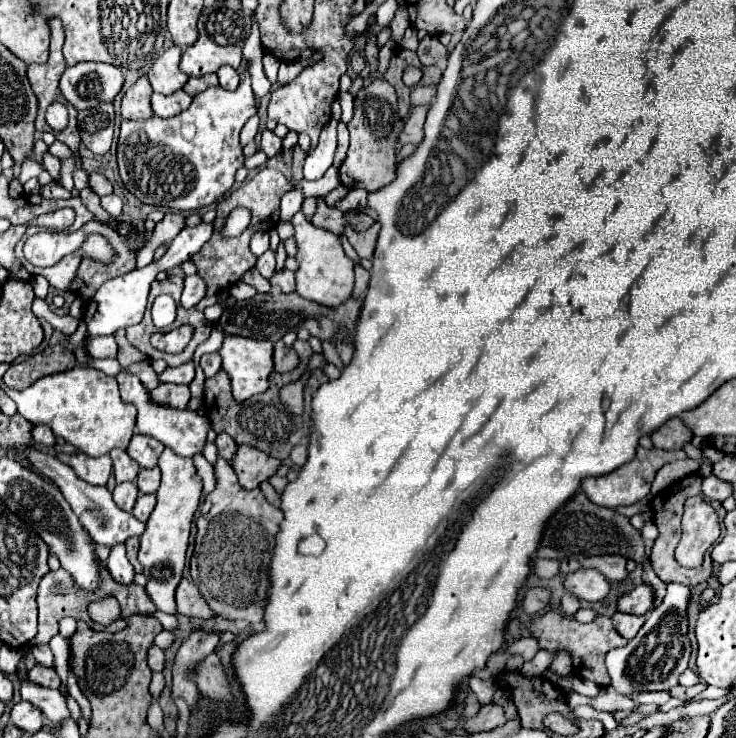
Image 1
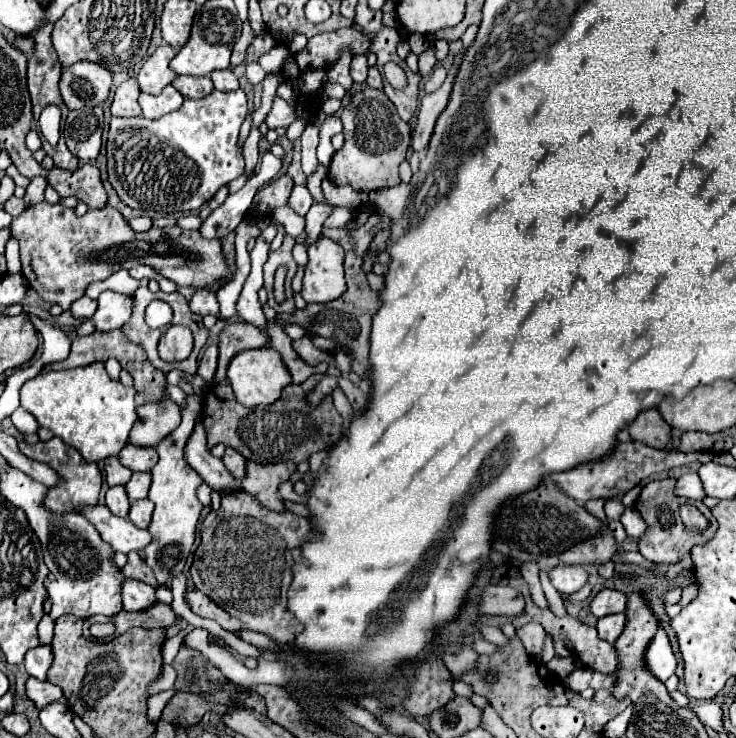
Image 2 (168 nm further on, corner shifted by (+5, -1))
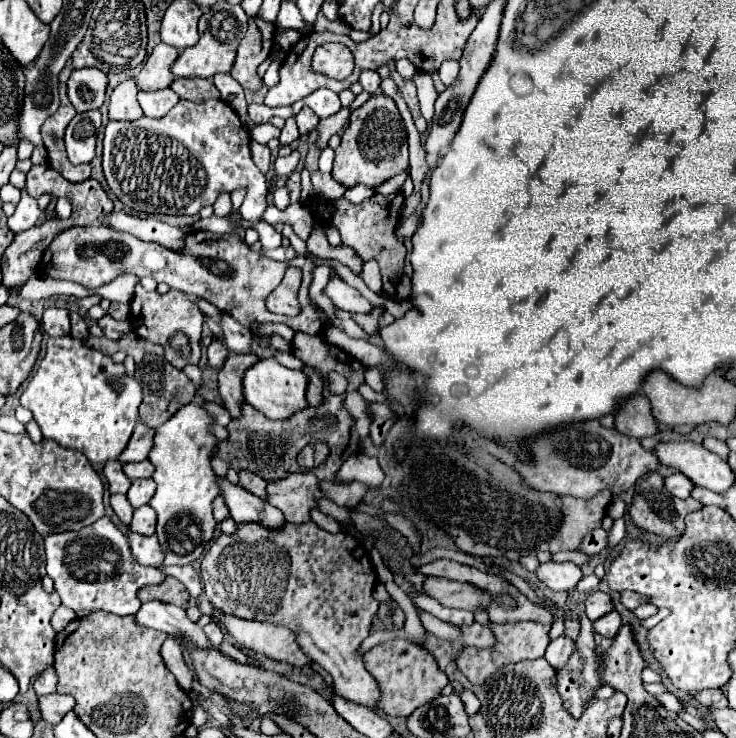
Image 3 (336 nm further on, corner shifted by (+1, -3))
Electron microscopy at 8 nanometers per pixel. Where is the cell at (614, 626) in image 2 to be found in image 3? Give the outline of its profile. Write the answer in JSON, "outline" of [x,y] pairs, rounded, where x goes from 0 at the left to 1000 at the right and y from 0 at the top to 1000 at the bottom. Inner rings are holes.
{"outline":[[[833,827],[833,829],[822,832],[822,835],[817,835],[811,843],[806,843],[806,851],[817,862],[822,862],[822,864],[836,864],[838,856],[841,856],[841,851],[844,851],[844,835],[841,835],[841,829]]]}

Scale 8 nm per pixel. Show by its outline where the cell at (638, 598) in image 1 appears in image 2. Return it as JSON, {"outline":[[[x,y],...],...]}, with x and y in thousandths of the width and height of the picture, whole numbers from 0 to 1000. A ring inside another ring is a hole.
{"outline":[[[819,797],[806,808],[806,813],[800,818],[800,827],[808,837],[819,837],[825,832],[846,829],[849,827],[849,813],[852,813],[849,805],[844,805],[838,799],[830,799],[830,797]]]}

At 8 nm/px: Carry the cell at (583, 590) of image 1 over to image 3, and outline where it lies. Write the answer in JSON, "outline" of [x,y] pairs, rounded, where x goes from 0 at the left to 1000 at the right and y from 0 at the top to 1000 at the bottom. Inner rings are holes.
{"outline":[[[743,762],[735,764],[730,772],[730,783],[743,791],[749,799],[776,799],[784,794],[784,789],[789,786],[789,770],[781,767],[779,762]]]}

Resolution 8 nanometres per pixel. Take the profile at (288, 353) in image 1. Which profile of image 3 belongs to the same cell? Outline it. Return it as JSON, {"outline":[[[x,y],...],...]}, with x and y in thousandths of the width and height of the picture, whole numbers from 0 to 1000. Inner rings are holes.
{"outline":[[[412,496],[412,504],[420,509],[420,526],[417,526],[417,547],[433,550],[436,547],[436,528],[439,528],[439,512],[433,504],[425,504],[425,499]]]}

